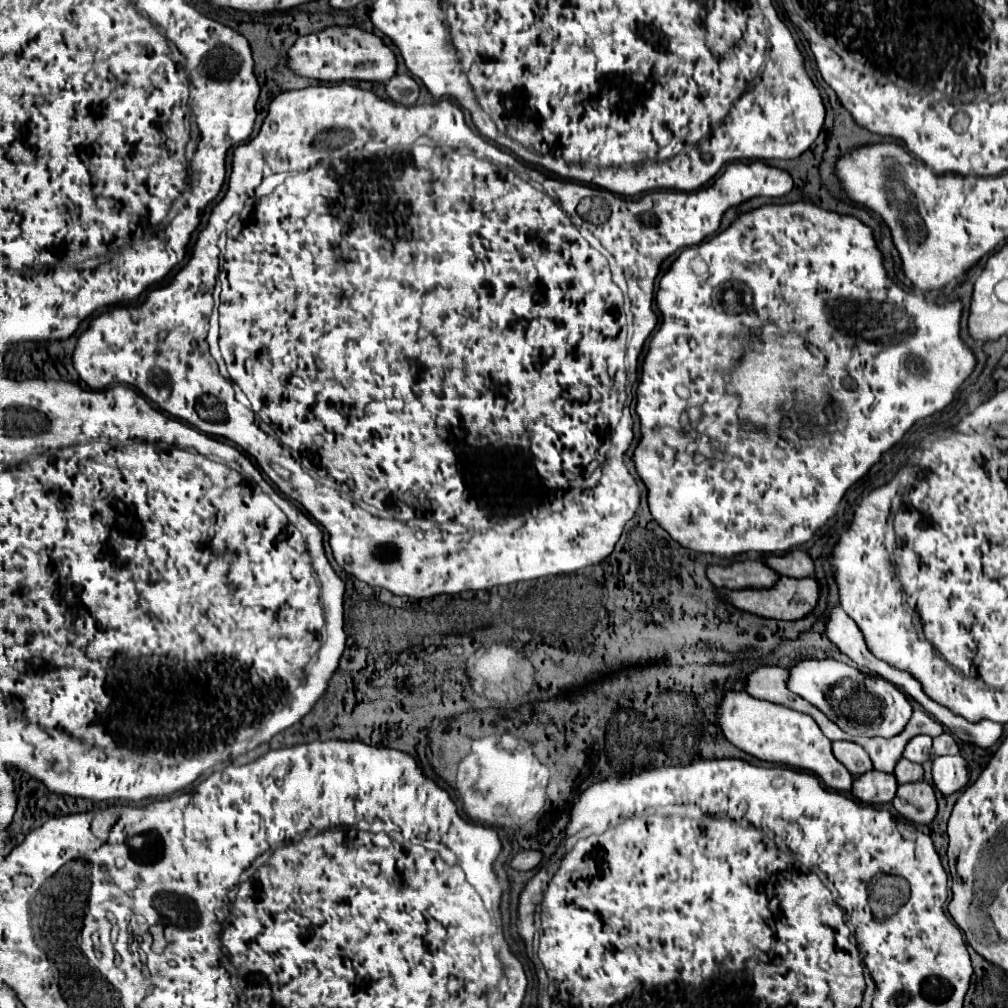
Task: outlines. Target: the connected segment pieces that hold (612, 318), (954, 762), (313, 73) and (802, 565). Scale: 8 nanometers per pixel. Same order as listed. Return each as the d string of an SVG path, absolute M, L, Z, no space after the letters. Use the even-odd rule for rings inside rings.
M330 84L330 86L310 86L310 88L304 88L304 90L288 90L288 92L282 92L282 94L278 94L278 96L276 96L276 98L274 98L274 100L272 100L272 104L270 104L270 110L268 110L268 116L266 116L266 118L264 118L264 124L262 124L262 128L260 128L260 132L258 132L258 134L256 134L256 136L254 136L254 138L250 138L250 140L248 140L248 142L244 142L244 144L240 144L240 146L238 146L238 148L236 148L236 150L234 150L234 160L232 160L232 174L230 174L230 182L228 182L228 190L227 190L227 192L226 192L226 195L225 195L225 196L224 196L224 198L223 198L223 199L222 199L222 200L221 200L221 201L220 201L220 202L219 202L219 203L218 203L218 204L217 204L217 205L216 205L216 206L215 206L215 207L214 207L214 208L213 208L213 209L212 209L212 212L211 212L211 215L210 215L210 218L209 218L209 220L208 220L208 223L207 223L207 225L206 225L206 227L205 227L205 228L204 228L204 229L203 229L203 230L202 230L202 231L201 231L201 232L200 232L200 233L199 233L199 236L198 236L198 239L197 239L197 242L196 242L196 244L194 244L194 250L192 250L192 258L190 258L190 260L188 260L188 264L186 264L186 266L184 266L184 268L180 268L180 272L178 272L178 274L176 274L176 276L174 276L174 278L172 278L172 282L170 282L170 284L166 284L166 286L162 286L162 288L156 288L156 290L152 290L152 292L150 292L150 294L148 294L148 298L146 298L146 300L144 300L144 302L140 302L140 304L129 304L129 305L124 305L124 306L117 306L117 307L114 307L114 308L113 308L113 309L111 309L111 310L109 310L109 311L105 311L105 312L103 312L103 313L101 313L101 314L100 314L100 315L99 315L99 316L98 316L98 318L94 318L94 320L92 320L92 324L90 324L90 328L88 328L88 330L86 330L86 332L84 332L84 334L82 334L82 336L80 336L80 338L78 338L78 346L76 346L76 350L74 350L74 356L72 356L72 360L74 360L74 368L76 368L76 370L78 370L78 374L80 374L80 378L82 378L82 380L84 380L84 382L86 382L86 384L88 384L88 386L90 386L90 388L94 388L94 390L100 390L100 388L106 388L106 386L112 386L112 384L116 384L116 382L118 382L118 384L128 384L128 386L132 386L132 388L136 388L136 390L138 390L138 392L142 392L142 394L144 394L144 396L146 396L146 398L150 398L150 400L152 400L152 402L154 402L154 404L158 404L158 406L160 406L160 410L166 410L166 412L168 412L168 414L172 414L172 416L176 416L176 418L178 418L178 420L184 420L184 422L188 422L188 424L192 424L192 426L194 426L194 428L200 428L200 432L204 432L204 434L214 434L214 436L224 436L224 438L228 438L228 440L232 440L232 442L234 442L234 444L238 444L238 446L240 446L240 448L242 448L242 450L244 450L244 452L246 452L246 454L250 454L250 456L252 456L252 458L254 458L254 460L256 460L256 462L258 462L258 466L260 466L260 468L262 468L262 470L264 470L264 472L266 472L266 474L268 474L268 478L270 478L270 480L272 480L272 482L274 482L274 484L276 484L276 486L278 486L278 488L280 488L280 492L282 492L282 494L284 494L284 496L286 496L286 498L290 498L290 500L294 500L294 502L298 502L298 504L302 504L302 506L304 506L304 508L306 508L306 510L308 510L308 512L310 512L310 514L312 514L312 516L314 516L314 518L316 518L316 522L318 522L318 524L320 524L320 526L322 526L322 528L324 528L324 530L326 530L326 532L330 532L330 546L332 546L332 554L334 554L334 558L336 558L336 562L338 562L338 564L340 564L340 568L344 568L344 570L346 570L346 572L348 572L348 574L352 574L352 576L356 576L356 578L358 578L358 580L362 580L362 582L366 582L366 584L370 584L370 586L380 586L380 588L386 588L386 590L390 590L390 592L392 592L392 594L396 594L396 596L408 596L408 598L430 598L430 596L436 596L436 594L458 594L458 592L464 592L464 591L473 591L473 592L477 592L477 591L480 591L480 590L489 590L489 589L491 589L491 588L493 588L493 587L495 587L495 586L502 586L502 584L512 584L512 582L520 582L520 580L534 580L534 578L542 578L542 576L556 576L556 574L570 574L570 572L576 572L576 570L582 570L582 568L586 568L586 566L592 566L592 564L598 564L598 562L602 562L602 560L604 560L604 558L606 558L606 556L608 556L608 554L610 554L610 552L612 552L612 550L614 550L614 544L616 544L616 542L618 542L618 538L620 538L620 534L622 534L622 530L624 530L624 524L626 524L626 522L628 522L628 520L630 520L630 518L632 518L632 516L634 516L634 514L636 514L636 508L638 508L638 502L640 502L640 492L638 492L638 486L636 486L636 482L634 482L634 478L632 478L632 476L630 476L630 472L628 472L628 468L626 468L626 456L625 456L625 453L626 453L626 451L627 451L627 449L628 449L628 447L629 447L629 445L630 445L630 443L631 443L631 442L632 442L632 440L633 440L633 418L632 418L632 415L631 415L631 410L630 410L630 403L631 403L631 401L632 401L632 391L633 391L633 385L632 385L632 384L633 384L633 383L632 383L632 382L631 382L631 380L630 380L630 379L629 379L629 375L633 375L633 374L636 374L636 373L637 373L637 369L638 369L638 358L639 358L639 355L640 355L640 350L641 350L641 349L642 349L642 344L644 344L644 340L646 340L646 338L648 338L648 334L650 334L650 332L652 332L652 330L654 330L654 326L656 326L656 314L654 314L654 312L652 312L652 292L654 292L654 278L656 278L656 274L658 274L658 266L660 266L660 262L662 262L662 260L664 260L664 258L668 258L668 256L670 256L670 254L674 254L674 252L676 252L676 250L678 250L678 248L684 248L684 246L694 246L694 244L698 244L698 242L700 242L700 240L704 240L704 238L706 238L706 236L710 236L710 234L714 234L714 232L716 232L716 230L718 230L718 226L720 226L720 218L722 218L722 214L724 214L724 212L726 212L726 210L728 210L728 208L730 208L730 206L736 206L736 204L740 204L740 202L744 202L744 200L750 200L750 198L754 198L754 196L766 196L766 198L780 198L780 196L784 196L784 194L786 194L786 192L790 192L790 190L792 190L792 186L794 186L794 182L792 182L792 176L790 176L790 174L788 174L788 172L786 172L786 170L780 170L780 168L776 168L776 166L768 166L768 164L764 164L764 162L732 162L732 164L728 164L728 166L726 166L726 170L724 170L724 174L720 174L720 176L718 176L718 178L716 178L716 180L714 180L714 182L712 182L712 184L710 184L710 186L708 186L708 188L702 188L702 190L698 190L698 192L664 192L664 190L660 190L660 192L648 192L648 194L644 194L644 196L642 196L642 198L638 198L638 200L634 200L634 204L632 204L632 202L626 202L626 200L624 200L624 198L618 198L618 196L614 196L614 194L610 194L610 192L606 192L606 190L600 190L600 188L598 188L598 190L596 190L596 188L590 188L590 186L582 186L582 184L578 184L578 182L568 182L568 180L558 180L558 178L552 178L552 177L550 177L550 176L546 176L546 175L544 175L544 174L545 174L545 173L543 173L543 172L542 172L542 171L540 171L540 170L538 170L538 169L537 169L537 168L535 168L535 167L533 167L533 166L529 166L529 165L527 165L527 164L525 164L525 163L523 163L523 162L522 162L522 161L520 161L520 160L519 160L519 159L518 159L518 158L517 158L517 157L516 157L516 156L514 156L514 155L512 155L512 154L511 154L511 153L509 153L509 152L507 152L507 151L505 151L505 152L503 152L503 151L502 151L502 150L500 150L500 148L499 148L499 147L498 147L498 146L494 146L494 144L490 144L490 142L488 142L488 140L484 140L484 138L482 138L482 136L480 136L480 134L476 134L476 132L474 132L474 130L472 130L472 128L470 128L470 126L468 126L468 124L466 124L466 118L464 118L464 110L462 110L462 106L460 106L460 104L456 104L456 102L454 102L454 100L450 100L450 98L442 98L442 100L438 100L438 102L434 102L434 104L424 104L424 106L410 106L410 108L406 108L406 106L398 106L398 104L392 104L392 102L388 102L388 100L382 100L382 98L378 98L378 96L376 96L376 94L374 94L374 92L370 92L370 90L362 90L362 88L358 88L358 86L356 86L356 85L350 85L350 84ZM422 136L426 136L426 138L428 138L428 140L426 140L426 142L424 142L424 140L418 140L418 138L422 138ZM278 172L290 172L290 176L288 176L288 177L286 177L286 178L285 178L285 180L284 180L284 182L282 182L282 184L280 184L280 186L276 186L276 187L275 187L275 182L274 182L274 181L272 181L272 180L271 180L271 179L265 179L265 180L264 180L264 178L266 178L266 176L270 176L270 174L278 174ZM254 190L255 190L255 200L254 200L254 204L252 204L252 206L248 206L248 208L246 208L246 210L242 210L242 209L243 209L243 208L244 208L244 206L245 206L245 202L246 202L246 200L247 200L247 199L249 199L249 198L251 198L251 197L253 197L253 196L254 196ZM239 214L240 214L240 220L238 220L238 222L236 222L236 224L234 224L234 228L232 228L232 230L228 230L228 231L224 231L224 232L223 232L223 233L221 233L221 232L222 232L222 231L223 231L223 228L224 228L224 227L223 227L223 226L224 226L224 222L225 222L225 223L226 223L226 222L227 222L227 221L228 221L228 220L229 220L229 219L230 219L230 218L231 218L231 217L232 217L232 216L233 216L233 215L239 215ZM587 225L592 225L592 226L594 226L594 228L596 228L596 236L594 236L594 234L592 234L592 233L591 233L591 232L589 232L589 231L588 231L588 230L586 230L586 228L584 228L584 227L587 227ZM218 254L220 254L220 256L219 256L219 260L220 260L220 259L221 259L221 258L223 258L223 263L224 263L224 268L222 268L222 272L220 272L220 281L219 281L219 279L218 279L218 278L217 278L217 280L216 280L216 274L218 274ZM214 298L220 298L220 338L218 338L218 337L219 337L219 323L218 323L218 321L217 321L217 320L218 320L218 317L219 317L219 313L218 313L218 311L217 311L217 309L216 309L216 310L214 310L214 311L212 311L212 310L213 310L213 309L214 309ZM230 378L232 378L232 380L234 380L234 382L236 382L236 384L238 384L238 386L240 386L240 390L242 390L242 392L243 392L243 393L244 393L244 394L246 394L246 396L248 396L248 400L250 400L250 404L252 404L252 408L254 408L254 412L255 412L255 413L256 413L256 414L257 414L257 415L258 415L258 416L259 416L259 417L260 417L260 418L262 418L262 420L264 420L264 423L265 423L265 424L267 424L267 425L269 425L269 424L270 424L270 426L272 426L272 430L269 430L269 429L268 429L268 430L267 430L267 429L265 429L265 430L262 430L262 428L261 428L261 427L260 427L260 426L259 426L259 424L258 424L258 422L257 422L257 421L256 421L256 416L254 416L254 412L252 412L252 408L250 408L250 406L248 406L248 404L246 404L246 402L238 402L238 398L236 398L236 390L234 390L234 386L232 386L232 384L230 384L230 382L228 382L228 380L230 380ZM272 464L280 464L280 466L282 466L282 468L286 468L286 470L290 470L290 478L288 478L288 480L286 480L286 478L282 478L282 476L278 476L278 474L276 474L276 472L274 472L274 468L272 468Z
M960 754L936 756L932 776L934 786L942 792L942 796L950 796L968 784L968 764Z
M330 26L318 34L308 34L296 40L288 52L290 68L306 78L324 82L340 80L366 80L366 82L388 82L396 76L398 60L396 54L382 42L380 36L364 32L356 26Z
M792 550L784 556L768 556L766 564L772 570L780 572L780 576L790 576L790 578L814 576L814 560L804 550Z

